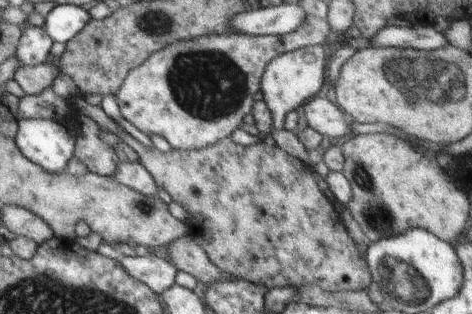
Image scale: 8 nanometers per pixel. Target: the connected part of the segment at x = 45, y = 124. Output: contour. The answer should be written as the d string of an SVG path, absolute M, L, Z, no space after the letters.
M22 119L16 141L22 154L54 173L66 170L75 152L75 132L48 119Z

